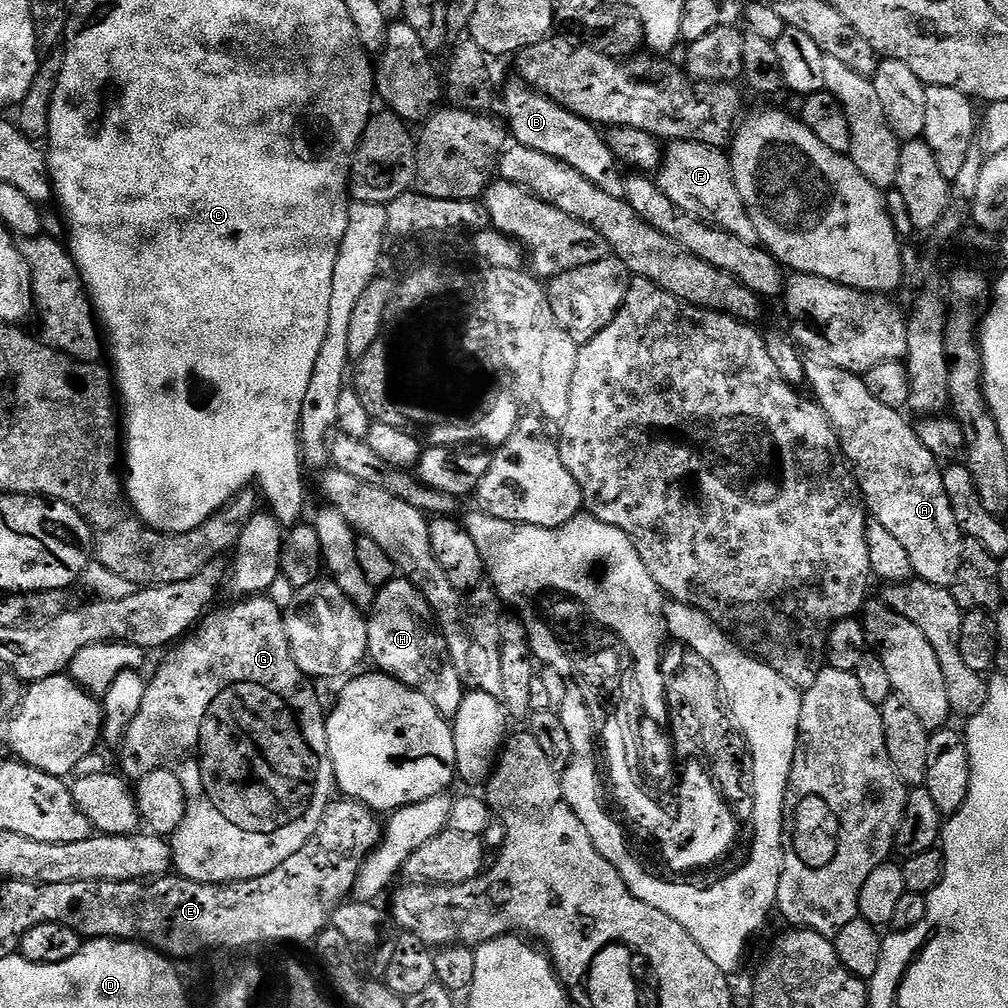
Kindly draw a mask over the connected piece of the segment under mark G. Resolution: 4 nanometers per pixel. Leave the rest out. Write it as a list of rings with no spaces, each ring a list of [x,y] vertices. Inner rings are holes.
[[[253,594],[240,598],[229,608],[220,608],[217,612],[209,611],[167,653],[168,657],[156,668],[156,673],[144,685],[142,704],[124,732],[124,739],[118,745],[120,751],[120,768],[129,781],[135,782],[140,777],[150,774],[156,768],[170,770],[182,782],[182,790],[186,794],[186,814],[178,826],[178,830],[170,837],[172,850],[172,868],[187,880],[203,884],[231,884],[234,880],[249,880],[262,874],[270,874],[274,866],[282,866],[290,854],[298,854],[302,846],[314,834],[328,801],[334,796],[334,777],[332,763],[328,757],[326,742],[326,712],[320,709],[320,700],[311,688],[309,677],[296,665],[292,657],[292,647],[287,640],[284,626],[284,612],[264,594]]]

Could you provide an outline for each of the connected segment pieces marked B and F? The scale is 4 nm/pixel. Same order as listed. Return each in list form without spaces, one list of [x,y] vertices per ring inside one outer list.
[[[512,78],[508,85],[502,88],[502,104],[504,100],[504,112],[508,115],[506,119],[507,129],[513,141],[522,146],[530,146],[530,150],[538,150],[542,154],[550,154],[555,160],[560,160],[566,166],[570,166],[574,170],[578,170],[578,174],[582,174],[590,182],[594,182],[594,186],[598,190],[602,190],[606,194],[610,194],[619,200],[625,199],[626,196],[626,175],[625,169],[618,163],[615,154],[608,148],[607,139],[603,135],[600,136],[595,127],[583,120],[580,116],[575,116],[570,110],[566,110],[562,106],[558,106],[548,96],[544,96],[535,88],[524,83],[519,78]]]
[[[677,140],[669,143],[664,153],[664,161],[660,164],[658,183],[666,198],[670,198],[670,202],[674,202],[676,209],[683,215],[695,216],[705,224],[728,232],[731,236],[737,236],[747,244],[760,244],[758,230],[754,230],[754,222],[736,189],[729,157],[721,149],[700,144],[697,140]]]

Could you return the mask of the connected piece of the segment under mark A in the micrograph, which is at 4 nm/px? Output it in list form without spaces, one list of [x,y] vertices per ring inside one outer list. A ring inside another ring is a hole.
[[[819,358],[809,359],[805,363],[805,374],[815,403],[820,405],[821,413],[832,423],[832,429],[836,432],[839,451],[844,451],[856,475],[856,484],[861,492],[859,495],[871,519],[879,520],[886,530],[890,530],[890,534],[894,534],[894,538],[898,538],[898,542],[902,542],[912,563],[912,571],[919,579],[939,588],[951,589],[962,558],[962,533],[956,525],[956,512],[952,509],[952,500],[948,497],[948,488],[940,473],[941,461],[924,445],[922,438],[918,438],[913,421],[908,421],[901,409],[885,406],[874,398],[874,394],[870,394],[863,375],[847,372],[834,364],[825,364]]]

